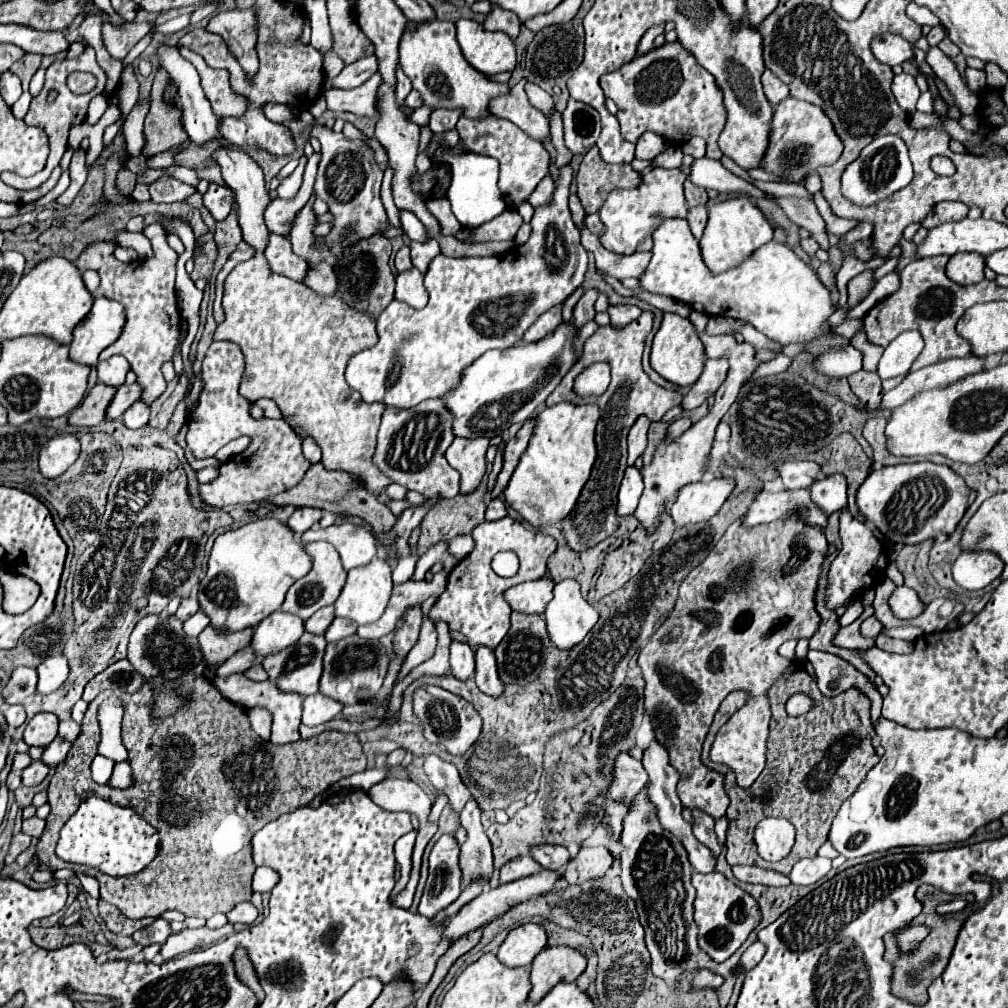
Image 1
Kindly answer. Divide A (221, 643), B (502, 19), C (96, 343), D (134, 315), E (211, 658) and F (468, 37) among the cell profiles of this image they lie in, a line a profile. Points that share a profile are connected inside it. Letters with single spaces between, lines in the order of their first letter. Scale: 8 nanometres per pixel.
A E
B
C
D
F

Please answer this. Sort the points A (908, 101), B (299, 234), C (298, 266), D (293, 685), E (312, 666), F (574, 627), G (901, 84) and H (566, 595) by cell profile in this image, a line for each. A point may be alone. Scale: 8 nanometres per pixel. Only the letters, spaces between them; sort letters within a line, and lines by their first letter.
A G
B
C
D E
F H

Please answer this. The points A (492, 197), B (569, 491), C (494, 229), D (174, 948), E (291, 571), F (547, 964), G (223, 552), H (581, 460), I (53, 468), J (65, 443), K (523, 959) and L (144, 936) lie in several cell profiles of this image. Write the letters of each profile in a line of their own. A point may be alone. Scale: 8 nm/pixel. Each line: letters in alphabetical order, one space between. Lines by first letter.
A
B H
C
D
E G
F
I J
K
L

